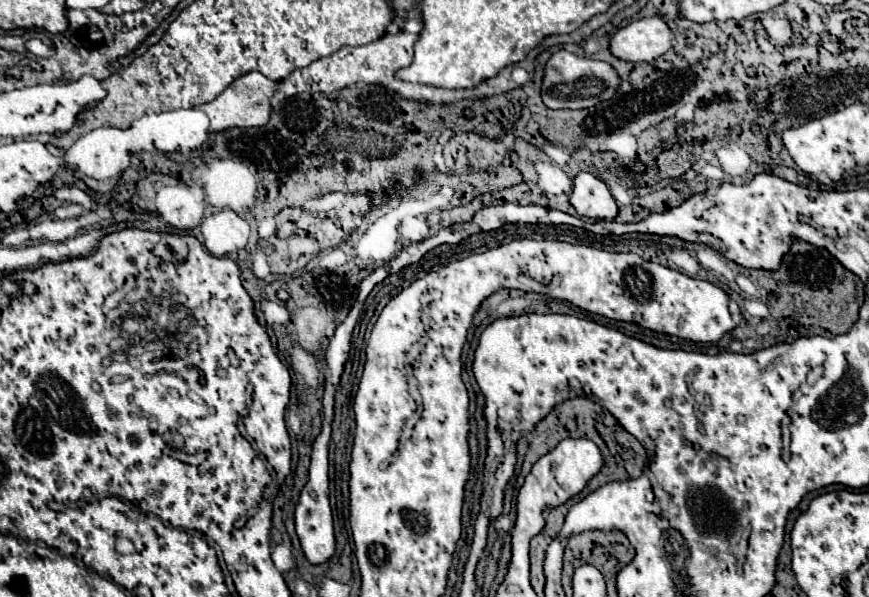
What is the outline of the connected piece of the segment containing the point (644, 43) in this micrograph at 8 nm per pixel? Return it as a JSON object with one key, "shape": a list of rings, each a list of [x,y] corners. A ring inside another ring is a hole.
{"shape":[[[644,17],[618,29],[610,37],[610,51],[622,61],[654,61],[672,47],[672,33],[668,25],[656,17]]]}

